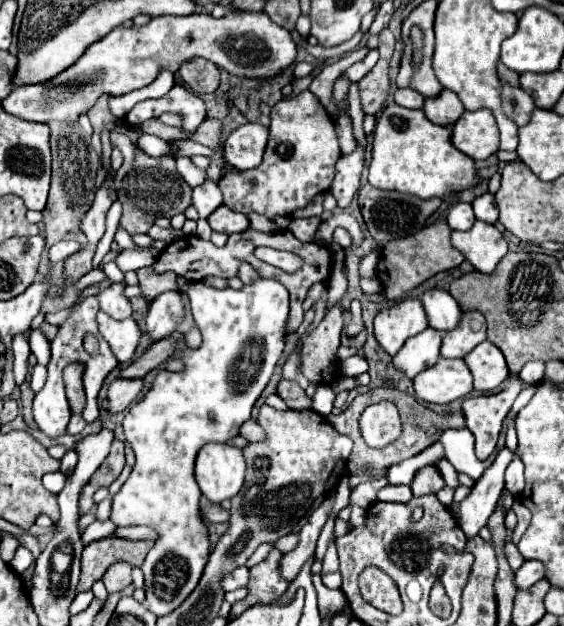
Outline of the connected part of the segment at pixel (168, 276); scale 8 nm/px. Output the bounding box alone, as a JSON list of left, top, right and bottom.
[136,267,178,301]

